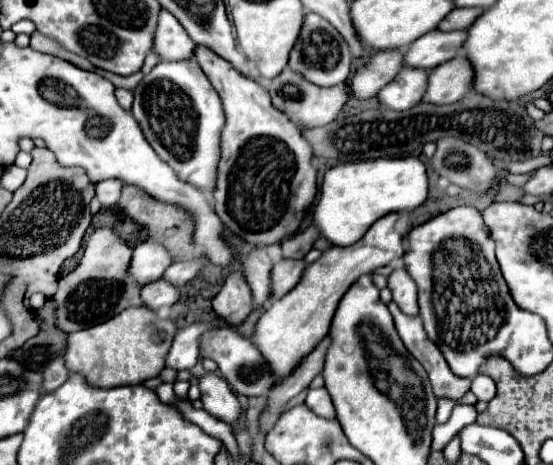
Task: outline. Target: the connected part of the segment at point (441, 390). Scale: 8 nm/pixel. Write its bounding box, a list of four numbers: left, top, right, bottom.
[389,302,471,400]

